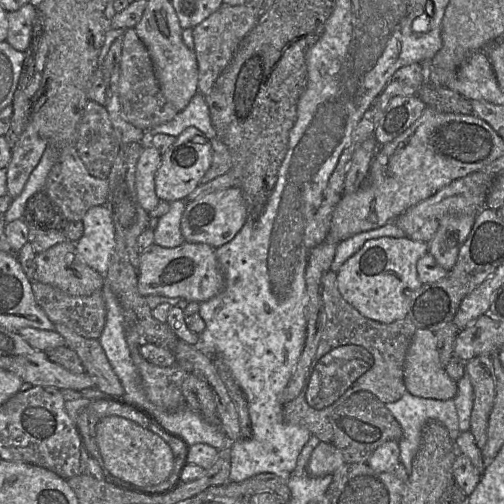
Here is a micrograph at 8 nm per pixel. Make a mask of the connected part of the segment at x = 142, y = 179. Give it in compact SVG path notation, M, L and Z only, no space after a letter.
M146 141L137 163L135 183L138 201L147 212L154 210L161 202L155 189L155 174L161 159L159 151Z

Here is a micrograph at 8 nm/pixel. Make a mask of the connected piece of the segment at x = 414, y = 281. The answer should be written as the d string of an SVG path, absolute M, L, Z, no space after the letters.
M409 238L368 240L337 272L337 288L344 300L365 318L383 324L406 319L412 295L423 285L418 278L417 262L427 252L427 242Z

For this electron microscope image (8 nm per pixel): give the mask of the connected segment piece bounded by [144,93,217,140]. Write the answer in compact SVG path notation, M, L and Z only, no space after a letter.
M197 93L189 105L183 111L178 112L172 121L144 132L146 132L147 140L161 133L178 137L189 127L197 128L208 139L217 137L205 96L200 93Z

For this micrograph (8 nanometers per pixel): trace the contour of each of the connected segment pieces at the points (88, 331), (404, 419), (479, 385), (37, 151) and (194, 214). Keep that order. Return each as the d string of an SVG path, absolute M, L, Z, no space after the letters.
M37 281L32 282L35 300L53 324L63 324L78 335L88 339L99 339L106 322L106 305L102 290L88 296L72 296L58 288Z
M406 392L401 399L385 406L402 428L398 445L401 463L408 473L420 445L422 427L427 421L436 420L443 424L454 442L461 432L454 399L426 399Z
M491 356L474 357L465 364L474 391L470 432L479 449L487 442L489 416L495 400L495 374Z
M32 123L26 129L12 149L11 160L6 167L7 195L16 198L23 190L34 168L38 165L48 146Z
M231 187L189 202L181 219L181 232L186 242L205 243L216 249L230 242L247 220L244 196L238 187Z

